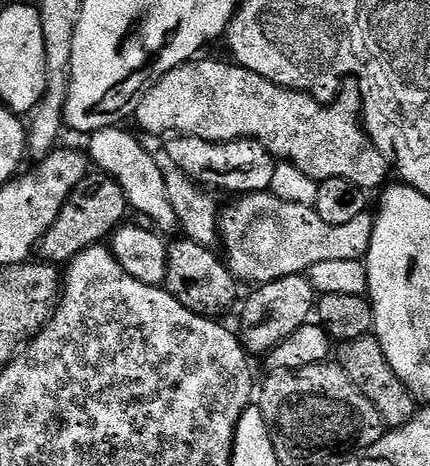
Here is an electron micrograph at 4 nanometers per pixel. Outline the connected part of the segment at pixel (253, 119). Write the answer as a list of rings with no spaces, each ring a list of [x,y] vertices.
[[[205,58],[183,62],[172,72],[165,74],[141,98],[136,111],[136,122],[143,126],[146,134],[185,136],[209,142],[235,142],[241,138],[249,138],[252,142],[260,143],[275,160],[292,163],[300,168],[300,172],[304,172],[304,176],[312,176],[319,183],[333,178],[348,180],[367,192],[373,192],[374,189],[377,191],[387,185],[386,177],[392,174],[392,167],[372,144],[360,121],[360,91],[357,82],[343,81],[337,98],[327,104],[318,102],[299,90],[272,84],[264,80],[264,76],[256,76],[256,72],[248,72],[248,68],[233,61],[213,62],[212,59]]]

